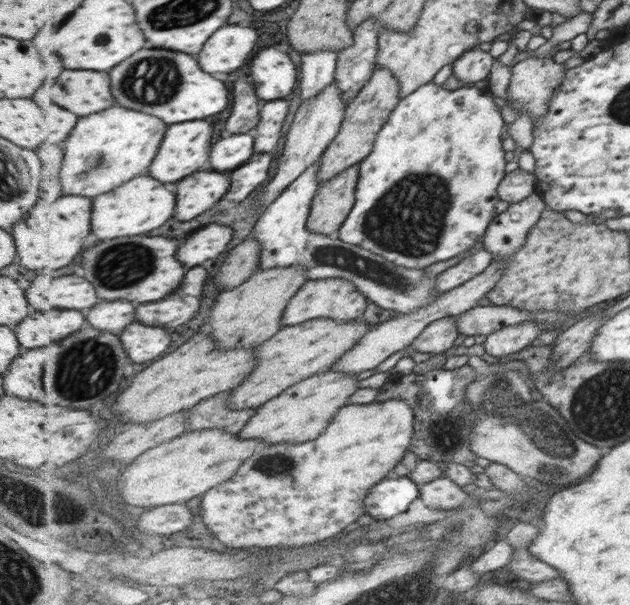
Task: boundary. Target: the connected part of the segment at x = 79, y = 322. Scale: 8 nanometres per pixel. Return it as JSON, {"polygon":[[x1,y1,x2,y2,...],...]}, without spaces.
{"polygon":[[46,310,28,314,16,328,16,340,22,348,40,348,46,344,56,344,70,334,82,330,86,316,74,310]]}

